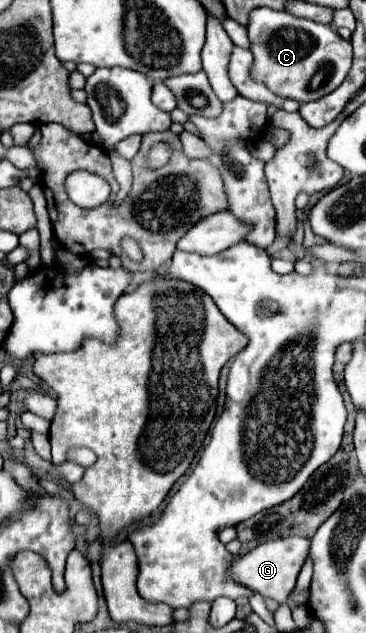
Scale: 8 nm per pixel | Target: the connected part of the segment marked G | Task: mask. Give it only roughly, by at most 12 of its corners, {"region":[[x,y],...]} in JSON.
{"region":[[305,537],[261,543],[231,577],[285,603],[309,557]]}

